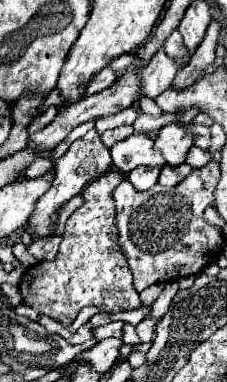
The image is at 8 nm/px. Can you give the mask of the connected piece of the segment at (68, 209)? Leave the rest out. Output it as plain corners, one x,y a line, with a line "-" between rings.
76,195
76,197
72,197
72,199
60,209
60,217
58,217
58,225
56,225
56,235
60,235
60,233
64,231
64,225
66,225
66,221
68,221
68,217
70,217
80,205
82,205
82,195

